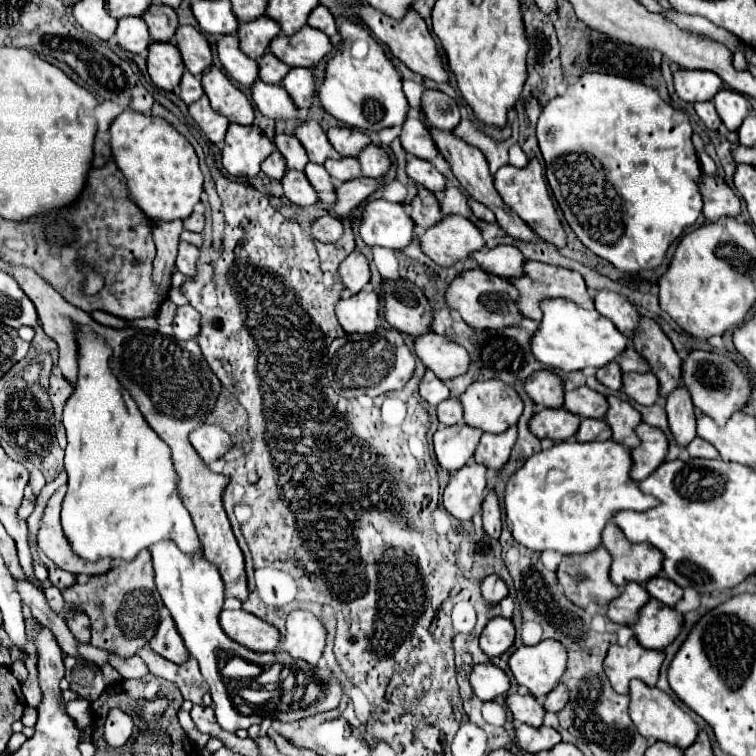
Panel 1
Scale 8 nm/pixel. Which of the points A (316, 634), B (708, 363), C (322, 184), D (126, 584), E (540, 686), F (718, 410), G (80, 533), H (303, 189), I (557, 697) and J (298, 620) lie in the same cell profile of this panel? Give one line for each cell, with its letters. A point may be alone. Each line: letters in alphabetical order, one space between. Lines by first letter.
A J
B F
C
D
E
G
H
I

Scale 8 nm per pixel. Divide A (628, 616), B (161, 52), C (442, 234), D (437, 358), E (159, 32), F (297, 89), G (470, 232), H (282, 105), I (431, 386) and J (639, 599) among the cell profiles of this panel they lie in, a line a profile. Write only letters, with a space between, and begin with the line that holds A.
A J
B
C G
D
E
F
H
I

